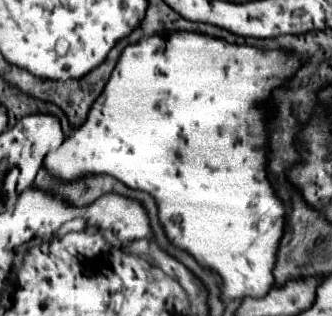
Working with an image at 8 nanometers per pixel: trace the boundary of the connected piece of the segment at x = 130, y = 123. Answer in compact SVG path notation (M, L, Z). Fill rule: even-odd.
M160 33L148 39L142 39L136 45L128 45L122 51L122 57L118 59L116 69L112 71L110 81L106 83L102 95L96 99L94 107L88 113L88 119L84 125L80 125L72 137L68 137L56 151L52 151L46 161L44 169L48 175L62 183L72 183L76 179L84 179L86 175L112 175L118 181L122 181L130 189L146 191L156 199L158 205L158 219L160 225L164 227L164 233L168 241L190 253L196 263L204 269L214 271L220 277L220 297L226 299L244 299L244 297L262 297L270 287L272 287L272 267L276 261L276 249L278 249L278 239L282 237L284 229L284 205L282 201L274 195L274 189L266 181L266 171L264 171L264 153L266 153L266 127L264 127L264 101L268 99L270 91L274 87L284 85L294 71L300 67L300 57L294 53L282 53L282 51L260 51L254 47L244 47L244 45L230 45L224 43L222 39L214 39L208 35L198 35L198 33Z

